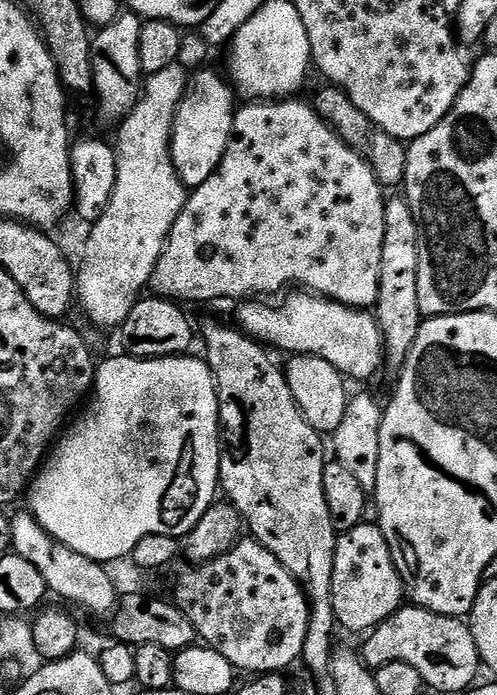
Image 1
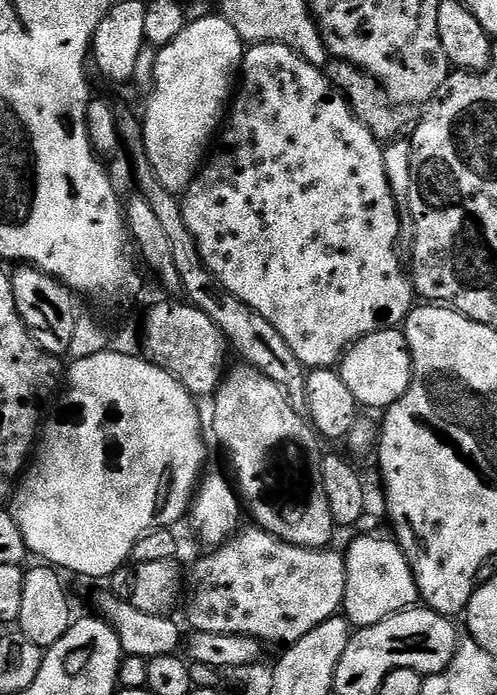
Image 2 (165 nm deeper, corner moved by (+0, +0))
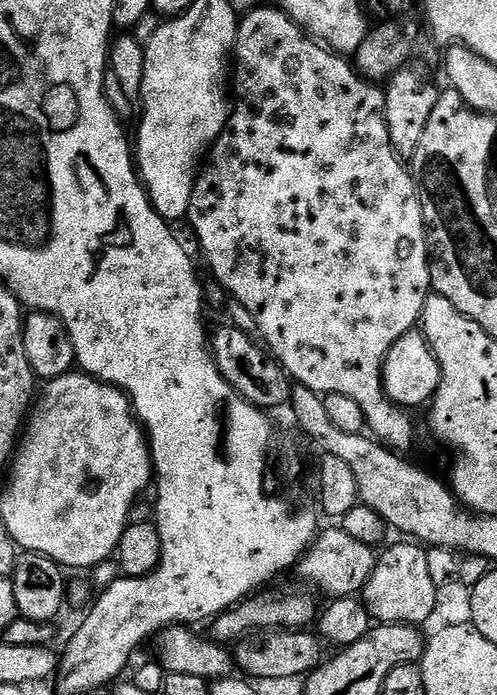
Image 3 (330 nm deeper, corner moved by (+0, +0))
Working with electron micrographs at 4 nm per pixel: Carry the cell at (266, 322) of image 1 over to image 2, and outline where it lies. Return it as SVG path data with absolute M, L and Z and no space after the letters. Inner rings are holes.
M399 327L380 328L377 332L366 334L345 352L338 371L361 409L387 410L412 385L412 355L403 331Z

